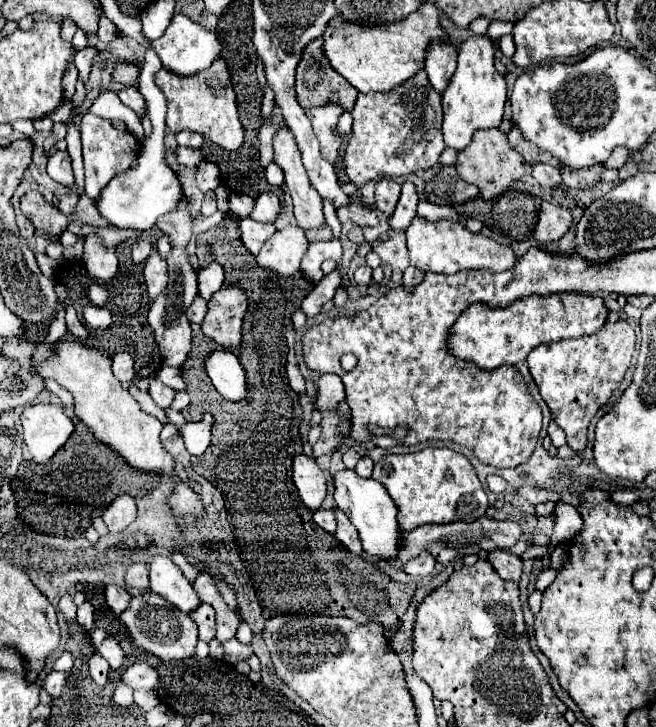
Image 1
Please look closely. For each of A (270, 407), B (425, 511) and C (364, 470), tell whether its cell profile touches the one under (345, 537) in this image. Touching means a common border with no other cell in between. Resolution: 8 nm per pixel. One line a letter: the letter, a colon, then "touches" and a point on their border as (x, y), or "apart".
A: touches (346, 547)
B: apart
C: apart

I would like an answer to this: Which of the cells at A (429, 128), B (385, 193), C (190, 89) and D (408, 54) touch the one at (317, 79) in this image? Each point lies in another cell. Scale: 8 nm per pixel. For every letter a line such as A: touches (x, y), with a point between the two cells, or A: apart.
A: touches (354, 103)
B: apart
C: apart
D: touches (334, 69)

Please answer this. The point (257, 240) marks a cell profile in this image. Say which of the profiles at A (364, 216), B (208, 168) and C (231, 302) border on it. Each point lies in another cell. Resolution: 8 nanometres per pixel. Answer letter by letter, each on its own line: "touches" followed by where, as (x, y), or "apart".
A: apart
B: apart
C: apart

